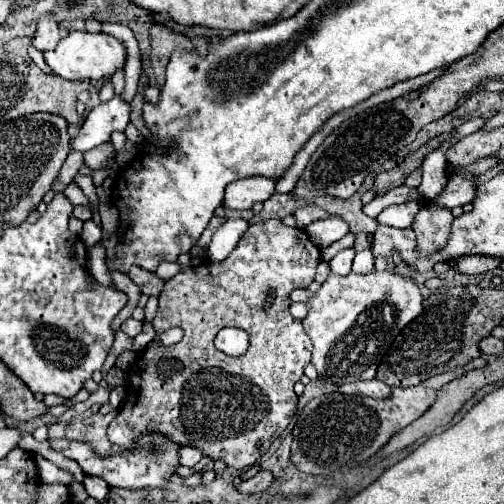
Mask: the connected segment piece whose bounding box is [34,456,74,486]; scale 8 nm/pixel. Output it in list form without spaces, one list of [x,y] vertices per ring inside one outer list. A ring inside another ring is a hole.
[[[36,456],[34,460],[36,460],[38,474],[40,474],[40,480],[42,480],[42,482],[46,482],[46,484],[48,484],[48,482],[52,482],[52,484],[60,482],[60,484],[64,484],[64,486],[68,486],[68,484],[74,482],[72,472],[58,468],[56,464],[52,464],[50,460],[46,460],[46,458],[42,458],[42,456]]]

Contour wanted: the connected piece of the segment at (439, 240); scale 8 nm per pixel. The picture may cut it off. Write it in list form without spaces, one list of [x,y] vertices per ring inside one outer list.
[[[434,202],[422,204],[420,212],[416,214],[416,238],[418,238],[418,250],[422,256],[432,254],[434,250],[446,244],[452,220],[454,216],[448,208],[436,206]]]

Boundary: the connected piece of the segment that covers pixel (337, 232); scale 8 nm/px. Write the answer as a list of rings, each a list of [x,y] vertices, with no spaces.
[[[332,216],[328,220],[318,220],[318,222],[310,224],[310,226],[306,226],[306,232],[308,232],[312,243],[320,246],[320,248],[326,248],[332,242],[336,242],[342,236],[348,234],[348,224],[342,218]]]

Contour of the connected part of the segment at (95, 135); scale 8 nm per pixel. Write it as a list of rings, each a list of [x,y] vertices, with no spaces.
[[[122,96],[98,104],[86,116],[80,134],[72,140],[72,150],[92,150],[110,140],[112,132],[124,132],[130,122],[130,104]]]

